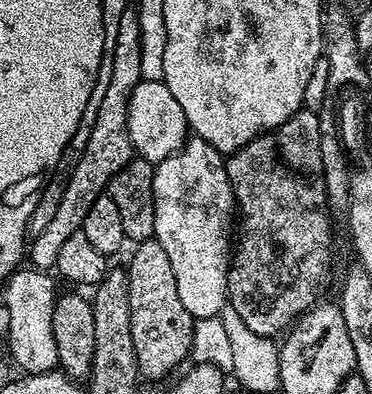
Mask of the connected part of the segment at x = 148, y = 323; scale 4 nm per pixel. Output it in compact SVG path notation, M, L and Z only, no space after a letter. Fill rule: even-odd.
M154 240L141 242L135 247L132 259L126 263L128 287L130 288L130 336L134 340L134 352L138 360L140 378L164 378L175 366L180 366L191 352L193 321L190 312L182 304L178 296L178 284L174 284L174 268L170 268L170 259L162 244Z

